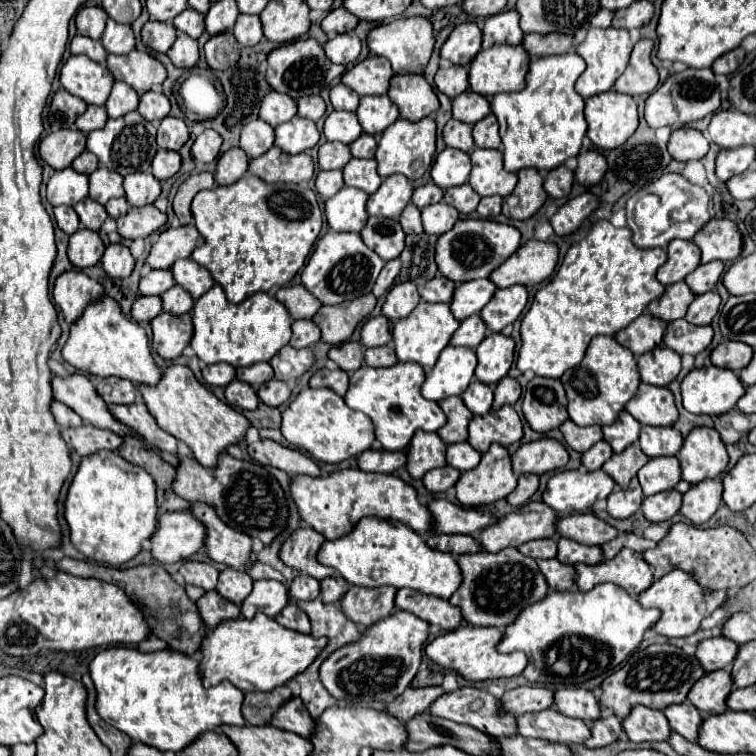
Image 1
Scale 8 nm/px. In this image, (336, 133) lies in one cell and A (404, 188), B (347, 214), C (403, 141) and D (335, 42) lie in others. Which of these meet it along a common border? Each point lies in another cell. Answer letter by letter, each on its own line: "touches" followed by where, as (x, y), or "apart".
A: apart
B: apart
C: apart
D: apart

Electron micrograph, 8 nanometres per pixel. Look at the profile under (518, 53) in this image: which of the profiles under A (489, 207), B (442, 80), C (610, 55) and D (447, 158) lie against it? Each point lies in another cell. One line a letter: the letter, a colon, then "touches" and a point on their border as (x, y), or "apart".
A: apart
B: touches (467, 78)
C: apart
D: apart

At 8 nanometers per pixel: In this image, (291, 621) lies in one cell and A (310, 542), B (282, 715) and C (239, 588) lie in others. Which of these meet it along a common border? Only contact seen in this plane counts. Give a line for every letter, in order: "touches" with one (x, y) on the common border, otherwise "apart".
A: apart
B: apart
C: apart

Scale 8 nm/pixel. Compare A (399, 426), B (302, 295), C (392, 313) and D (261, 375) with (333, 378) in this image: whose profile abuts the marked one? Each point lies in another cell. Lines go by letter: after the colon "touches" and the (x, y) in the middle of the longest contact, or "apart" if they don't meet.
A: touches (347, 387)
B: apart
C: apart
D: apart

